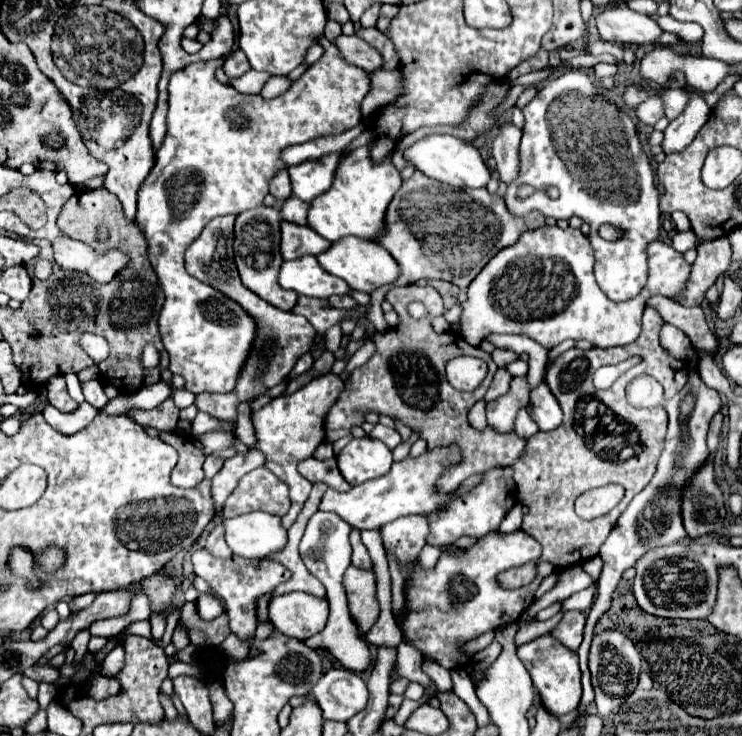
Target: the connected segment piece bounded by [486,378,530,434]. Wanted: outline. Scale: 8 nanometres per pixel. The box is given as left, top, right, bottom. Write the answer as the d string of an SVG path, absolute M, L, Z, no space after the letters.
M512 378L510 392L498 400L492 400L486 404L486 420L488 426L496 432L512 432L514 430L514 418L516 412L528 404L528 382L524 378Z

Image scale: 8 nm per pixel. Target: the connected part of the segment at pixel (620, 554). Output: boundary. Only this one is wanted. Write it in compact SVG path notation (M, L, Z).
M692 370L688 374L688 384L682 388L682 392L678 392L672 400L666 400L663 395L663 388L658 381L651 376L641 375L626 388L626 396L628 402L636 408L650 408L653 405L662 404L668 412L670 424L668 424L668 436L666 436L666 448L660 456L658 462L658 470L654 474L654 478L650 480L650 484L634 496L634 500L630 502L630 506L626 508L626 512L618 518L618 528L614 528L610 532L610 536L606 538L606 542L602 544L598 556L604 560L604 568L598 580L598 594L596 600L588 612L588 622L584 628L584 642L578 648L580 654L580 670L582 674L582 702L578 706L578 716L586 716L588 714L588 706L594 704L594 690L590 684L590 670L588 670L588 652L590 652L590 644L594 638L594 626L598 624L600 616L604 612L608 612L610 604L612 604L612 592L616 590L622 572L632 568L636 564L638 558L642 558L642 554L646 554L648 550L656 548L656 546L666 546L666 544L674 544L680 538L688 536L684 526L682 526L682 516L680 516L680 496L682 490L688 482L690 476L694 476L694 472L704 464L704 460L708 458L708 448L706 448L706 432L708 432L708 424L712 420L712 416L720 410L722 402L720 402L720 394L712 388L708 388L702 378L698 376L696 370Z

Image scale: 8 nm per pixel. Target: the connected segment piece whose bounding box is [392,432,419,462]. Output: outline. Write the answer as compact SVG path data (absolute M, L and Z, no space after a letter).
M412 432L408 442L403 442L392 450L393 460L400 462L408 457L411 446L418 440L418 434Z

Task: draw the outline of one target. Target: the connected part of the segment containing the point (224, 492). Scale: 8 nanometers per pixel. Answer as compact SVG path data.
M250 448L246 454L238 454L226 460L222 470L212 478L212 496L214 496L214 502L218 504L218 512L222 510L224 500L232 494L240 478L246 472L258 466L264 466L264 462L266 462L266 456L262 456L262 452L258 452L256 448Z

